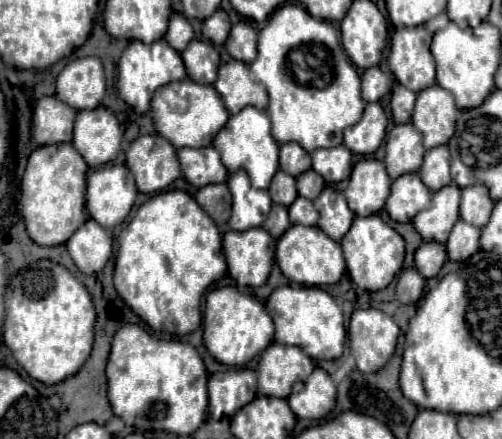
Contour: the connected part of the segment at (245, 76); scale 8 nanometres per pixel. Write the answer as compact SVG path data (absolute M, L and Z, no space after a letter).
M232 59L220 65L214 89L220 93L226 109L232 115L246 105L264 109L268 103L266 89L258 81L254 81L248 65L242 61Z

